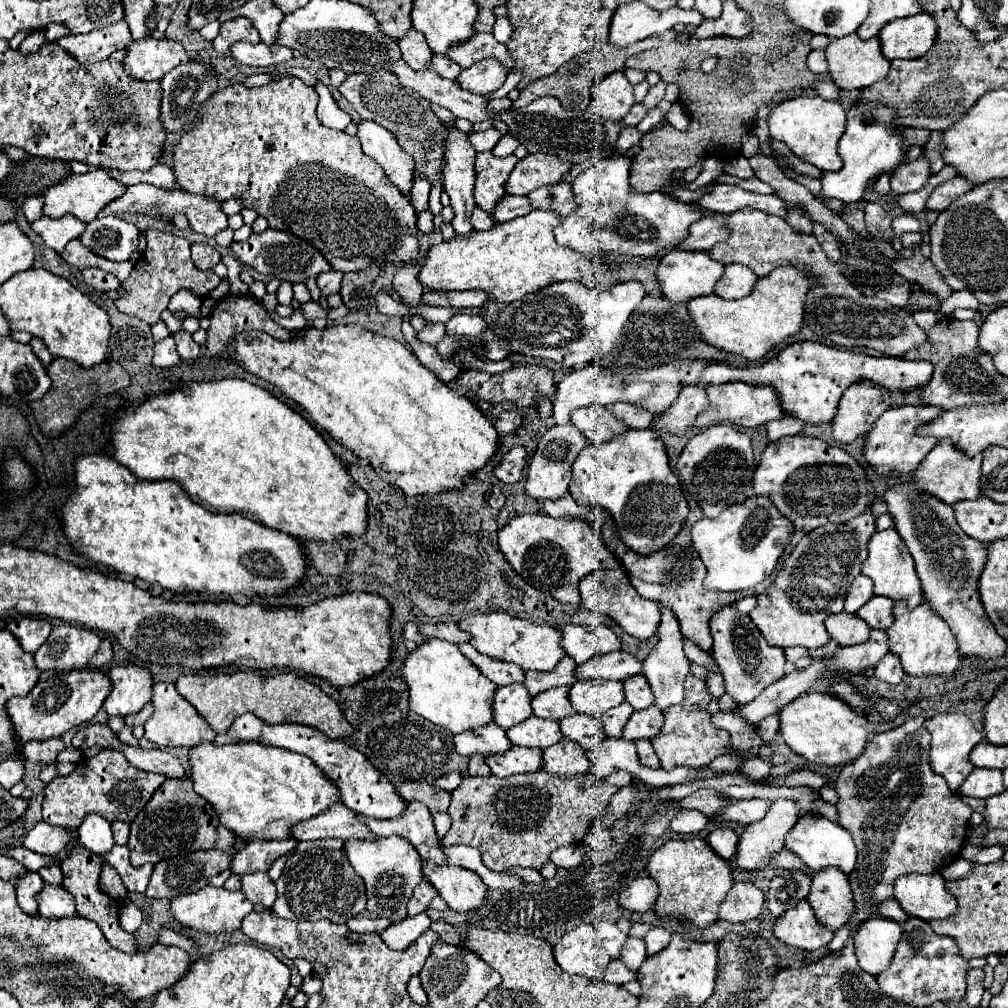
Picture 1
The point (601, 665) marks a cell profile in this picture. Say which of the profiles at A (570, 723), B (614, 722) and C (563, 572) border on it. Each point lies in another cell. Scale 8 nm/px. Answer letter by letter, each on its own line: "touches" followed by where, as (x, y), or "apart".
A: apart
B: apart
C: apart

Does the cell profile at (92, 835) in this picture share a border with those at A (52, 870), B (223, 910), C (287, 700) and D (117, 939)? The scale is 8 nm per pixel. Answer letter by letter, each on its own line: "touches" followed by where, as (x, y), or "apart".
A: apart
B: apart
C: apart
D: touches (89, 849)

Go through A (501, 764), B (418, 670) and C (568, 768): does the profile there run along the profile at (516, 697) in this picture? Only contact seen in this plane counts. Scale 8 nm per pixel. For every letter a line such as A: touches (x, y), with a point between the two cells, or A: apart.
A: apart
B: touches (492, 703)
C: apart

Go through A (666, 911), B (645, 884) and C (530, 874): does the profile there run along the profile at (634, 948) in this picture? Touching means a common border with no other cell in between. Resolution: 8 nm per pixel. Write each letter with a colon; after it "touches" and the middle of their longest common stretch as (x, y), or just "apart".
A: apart
B: apart
C: apart

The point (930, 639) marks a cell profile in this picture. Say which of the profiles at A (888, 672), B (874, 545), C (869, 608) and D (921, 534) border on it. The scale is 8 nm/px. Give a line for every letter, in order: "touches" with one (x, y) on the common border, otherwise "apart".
A: touches (899, 660)
B: touches (906, 604)
C: touches (892, 615)
D: touches (947, 625)

